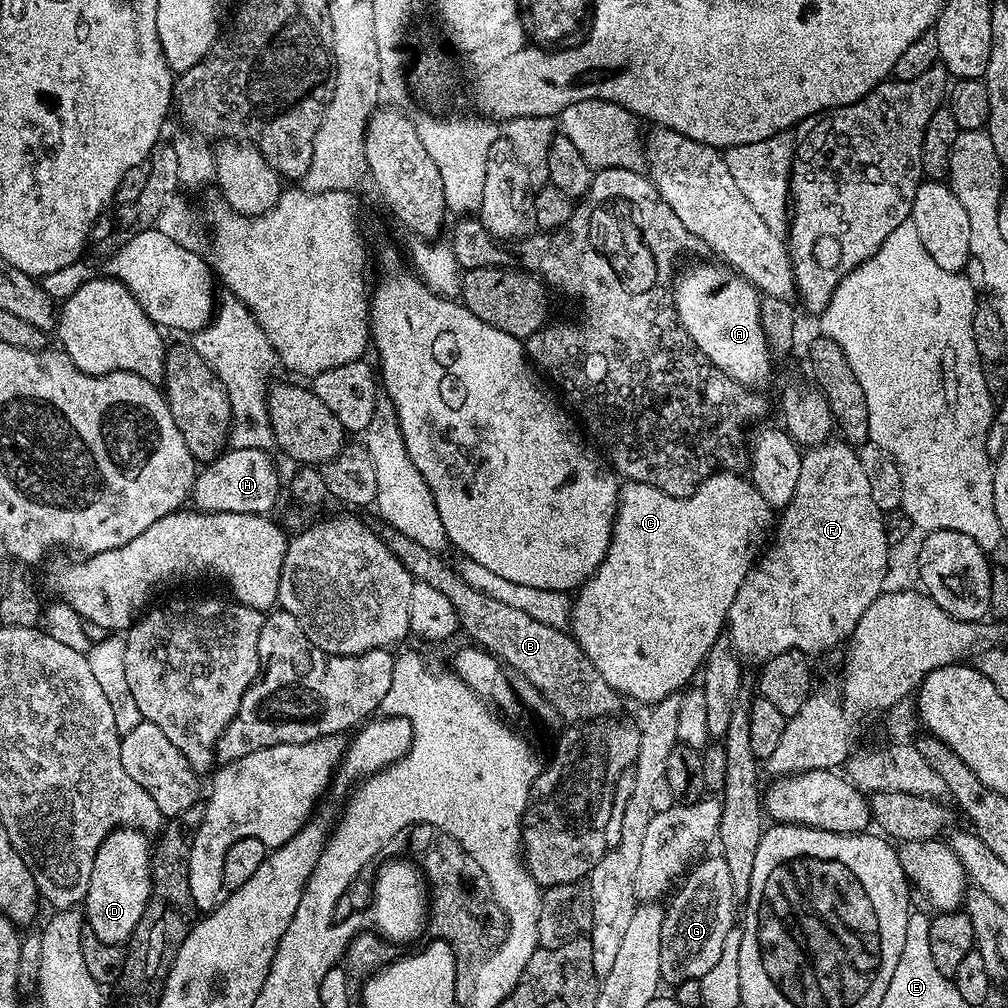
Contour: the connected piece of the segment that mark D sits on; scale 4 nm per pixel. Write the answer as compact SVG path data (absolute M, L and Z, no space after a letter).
M117 828L98 846L90 886L82 905L86 927L102 942L123 945L138 926L152 893L152 850L149 837L136 828Z

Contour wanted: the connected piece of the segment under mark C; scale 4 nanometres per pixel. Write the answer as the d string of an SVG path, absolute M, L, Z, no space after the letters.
M716 472L708 476L688 496L671 496L646 482L634 482L624 480L620 486L620 497L616 503L616 520L612 523L612 537L610 546L606 550L606 558L598 566L598 570L585 584L580 585L572 601L572 618L570 621L571 635L576 637L582 650L588 655L588 660L594 662L598 674L610 682L614 691L619 692L621 697L637 700L643 706L657 704L667 696L675 696L681 690L687 689L692 675L701 671L702 665L708 659L708 651L721 639L726 628L730 602L734 602L734 594L738 594L738 586L746 578L746 574L756 563L769 539L774 528L774 510L758 494L751 479L740 477L736 472Z

